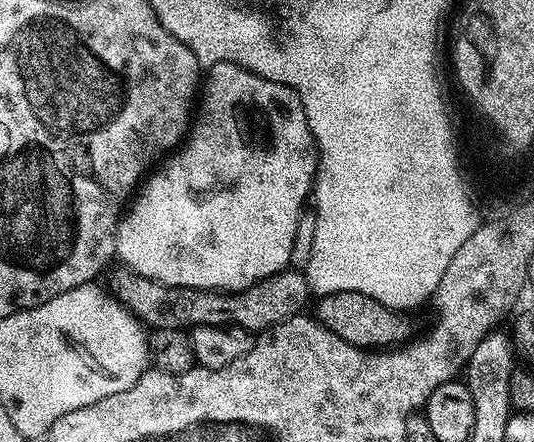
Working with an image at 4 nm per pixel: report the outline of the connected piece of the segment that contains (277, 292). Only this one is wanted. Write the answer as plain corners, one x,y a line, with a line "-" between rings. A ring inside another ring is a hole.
295,268
279,270
274,276
264,278
245,290
235,292
217,292
215,290
195,290
185,286
163,286
160,282
151,282
141,274
125,273
125,278
116,282
115,297
119,298
145,327
152,330
188,330
193,326
240,326
249,332
269,330
279,322
295,318
308,302
310,291
308,279

